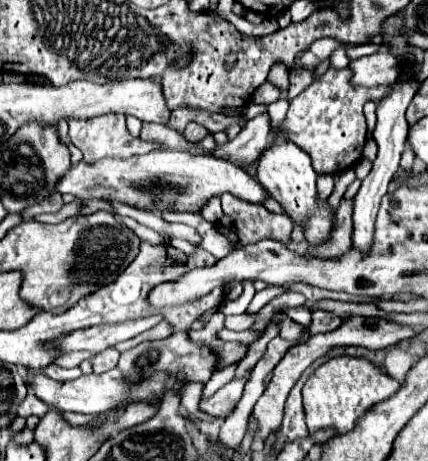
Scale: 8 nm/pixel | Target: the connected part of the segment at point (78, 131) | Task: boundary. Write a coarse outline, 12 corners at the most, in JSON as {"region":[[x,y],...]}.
{"region":[[125,114],[67,120],[85,162],[159,148],[131,136]]}

